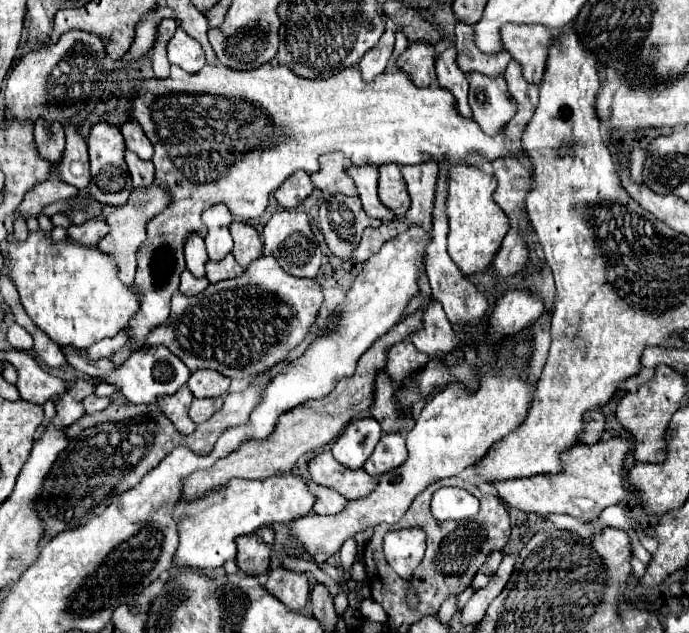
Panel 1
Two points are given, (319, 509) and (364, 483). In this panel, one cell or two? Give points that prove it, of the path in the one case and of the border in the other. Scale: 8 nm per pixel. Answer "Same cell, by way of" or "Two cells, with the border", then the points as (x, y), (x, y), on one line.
Two cells, with the border (309, 478), (312, 478), (312, 481), (318, 485), (334, 489), (336, 493), (339, 493), (348, 500)

